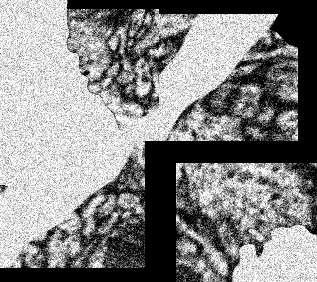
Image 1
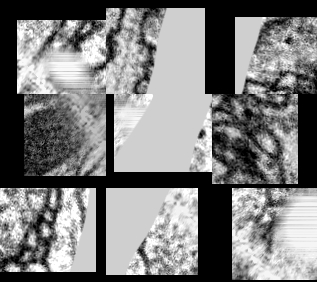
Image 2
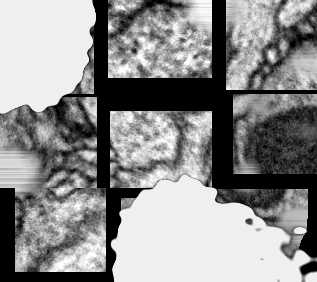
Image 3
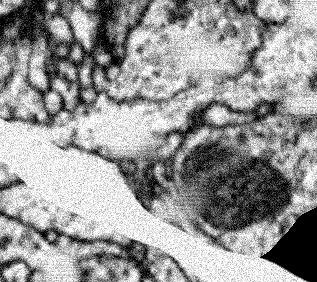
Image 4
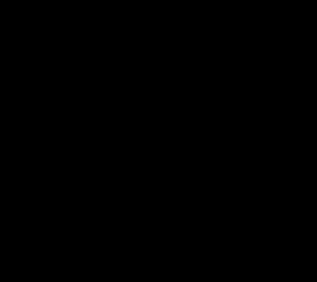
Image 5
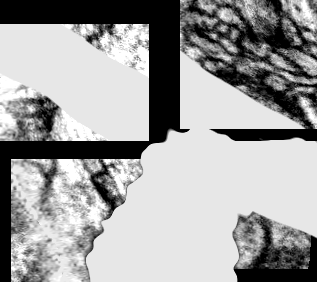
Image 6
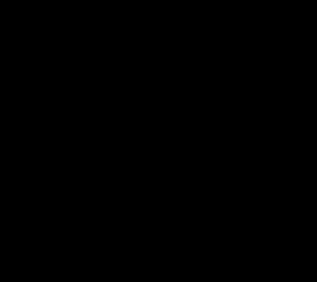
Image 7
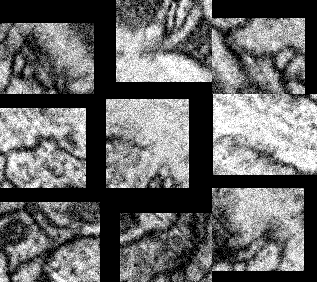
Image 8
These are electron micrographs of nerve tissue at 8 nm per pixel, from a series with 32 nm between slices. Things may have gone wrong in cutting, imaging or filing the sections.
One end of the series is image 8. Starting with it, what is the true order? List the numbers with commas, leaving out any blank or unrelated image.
8, 6, 4, 3, 2, 1

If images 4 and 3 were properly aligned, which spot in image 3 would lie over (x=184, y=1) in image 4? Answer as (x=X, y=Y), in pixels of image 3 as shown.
(x=119, y=29)

